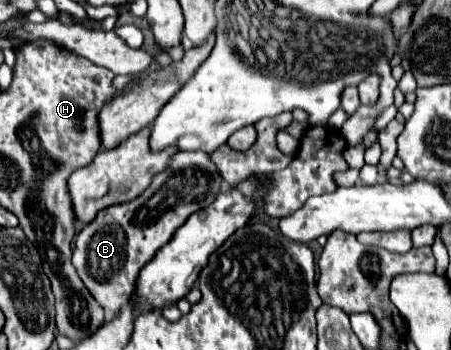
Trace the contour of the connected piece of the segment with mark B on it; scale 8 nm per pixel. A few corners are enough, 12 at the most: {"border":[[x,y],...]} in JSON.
{"border":[[177,152],[141,196],[99,210],[73,266],[107,314],[139,268],[217,198],[207,152]]}

